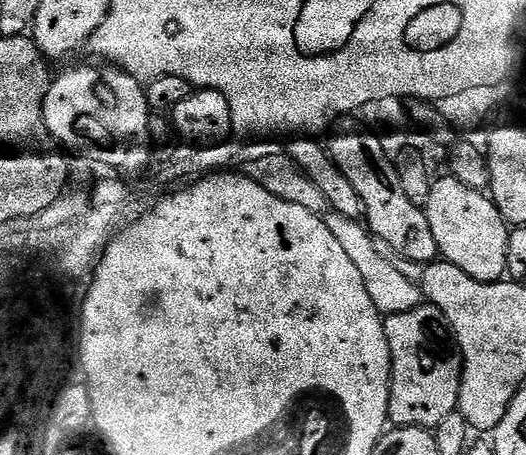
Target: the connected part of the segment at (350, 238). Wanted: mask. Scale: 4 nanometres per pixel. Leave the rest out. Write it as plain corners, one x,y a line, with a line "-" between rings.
327,214
324,222
328,230
334,234
336,241
340,243
340,249
348,253
352,265
356,265
360,277
364,277
364,289
368,289
368,297
376,305
376,309
386,317
391,315
400,315
410,311
419,310
423,306
424,296
420,290
419,284
414,283
402,271
397,271
380,252
376,246
376,240
369,230
361,222
348,220
347,217
338,214

